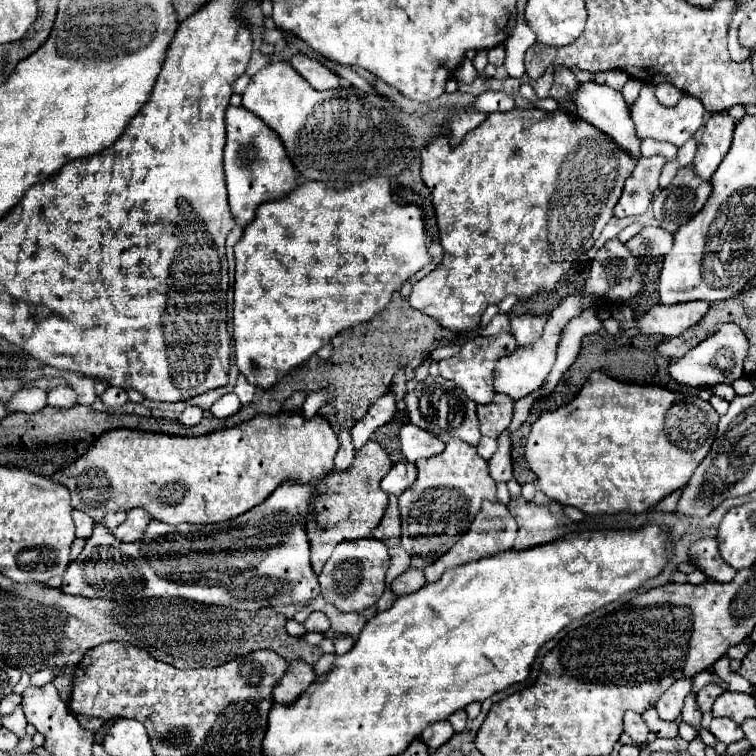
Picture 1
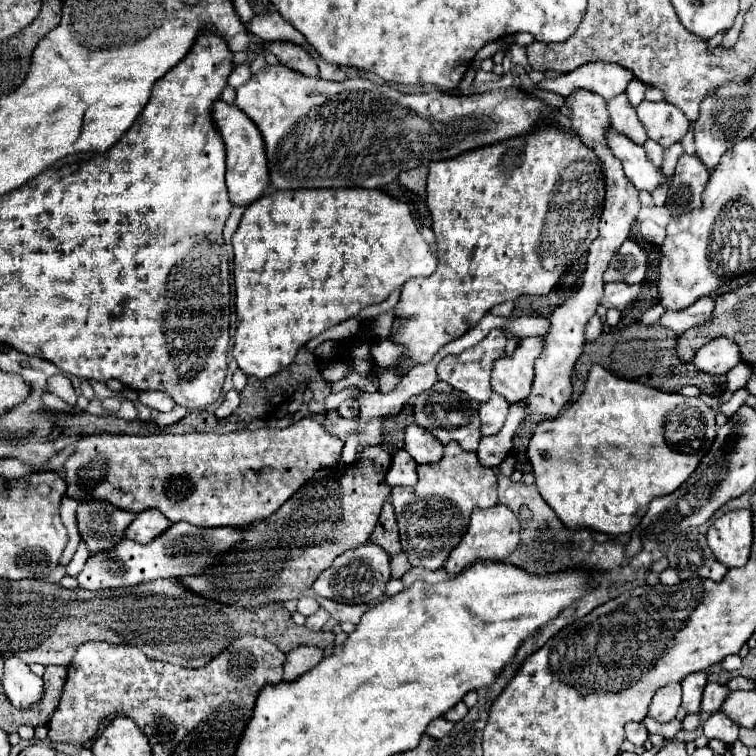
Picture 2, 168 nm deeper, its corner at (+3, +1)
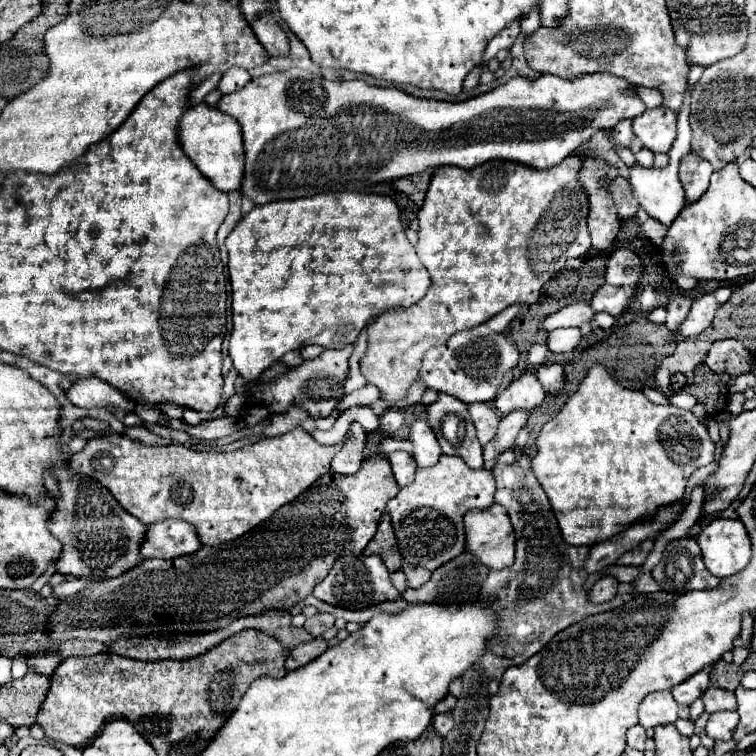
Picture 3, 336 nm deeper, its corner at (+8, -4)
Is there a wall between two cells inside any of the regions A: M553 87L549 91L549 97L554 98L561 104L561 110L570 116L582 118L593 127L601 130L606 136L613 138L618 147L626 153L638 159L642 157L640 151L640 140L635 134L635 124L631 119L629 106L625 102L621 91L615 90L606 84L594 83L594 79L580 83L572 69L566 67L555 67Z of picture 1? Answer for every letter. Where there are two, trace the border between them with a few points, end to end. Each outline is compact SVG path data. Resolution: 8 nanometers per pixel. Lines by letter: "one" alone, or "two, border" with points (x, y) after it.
A: two, border (580, 83), (570, 95), (570, 102), (576, 116)

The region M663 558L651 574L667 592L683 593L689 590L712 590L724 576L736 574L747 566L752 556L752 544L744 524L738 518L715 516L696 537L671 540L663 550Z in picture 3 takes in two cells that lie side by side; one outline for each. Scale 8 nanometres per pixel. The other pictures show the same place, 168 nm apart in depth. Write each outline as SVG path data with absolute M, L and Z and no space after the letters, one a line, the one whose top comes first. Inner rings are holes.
M715 516L699 531L696 540L707 570L719 579L745 568L752 556L748 532L738 518Z
M696 537L671 540L663 550L663 558L651 574L667 592L712 590L720 583L719 577L707 570Z

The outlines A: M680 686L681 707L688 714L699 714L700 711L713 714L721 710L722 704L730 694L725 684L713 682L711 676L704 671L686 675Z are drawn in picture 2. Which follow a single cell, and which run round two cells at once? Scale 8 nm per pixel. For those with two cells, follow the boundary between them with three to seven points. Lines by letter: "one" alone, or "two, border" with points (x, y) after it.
A: two, border (711, 680), (703, 688), (700, 700), (701, 710)

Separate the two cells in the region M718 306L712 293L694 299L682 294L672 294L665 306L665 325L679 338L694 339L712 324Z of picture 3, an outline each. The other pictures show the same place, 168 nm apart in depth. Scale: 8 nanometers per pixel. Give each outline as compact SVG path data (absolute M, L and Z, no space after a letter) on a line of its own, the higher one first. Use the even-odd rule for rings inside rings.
M712 293L700 295L693 299L688 315L679 324L675 336L682 339L694 339L711 324L719 303Z
M672 294L668 300L668 304L665 306L667 315L665 325L668 330L675 332L679 324L688 315L691 309L693 299L689 296L682 294Z

